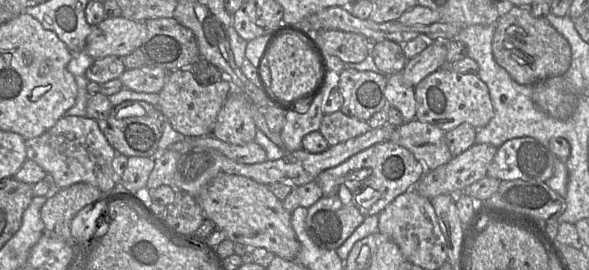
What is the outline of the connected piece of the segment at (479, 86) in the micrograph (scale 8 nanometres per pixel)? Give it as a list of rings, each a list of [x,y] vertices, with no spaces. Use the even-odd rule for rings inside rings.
[[[443,67],[415,86],[416,119],[422,123],[430,123],[445,133],[462,123],[469,123],[475,128],[482,128],[489,123],[494,109],[487,84],[478,74],[459,73]]]

